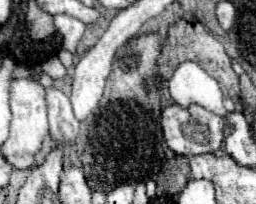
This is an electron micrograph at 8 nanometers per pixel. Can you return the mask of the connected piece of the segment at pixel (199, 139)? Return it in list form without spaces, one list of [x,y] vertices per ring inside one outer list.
[[[172,104],[166,110],[162,110],[162,130],[168,148],[172,148],[180,156],[198,156],[198,154],[214,154],[222,148],[224,142],[224,120],[202,108],[202,106],[190,106],[188,110]]]

